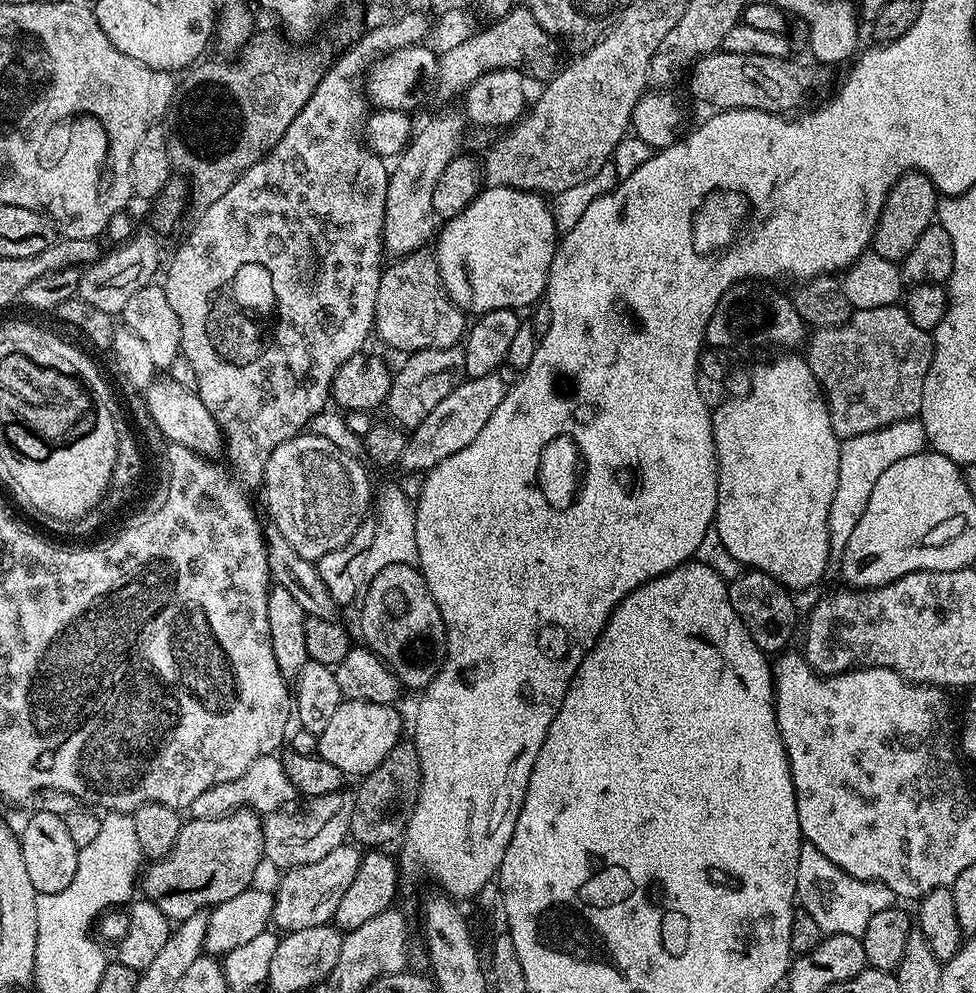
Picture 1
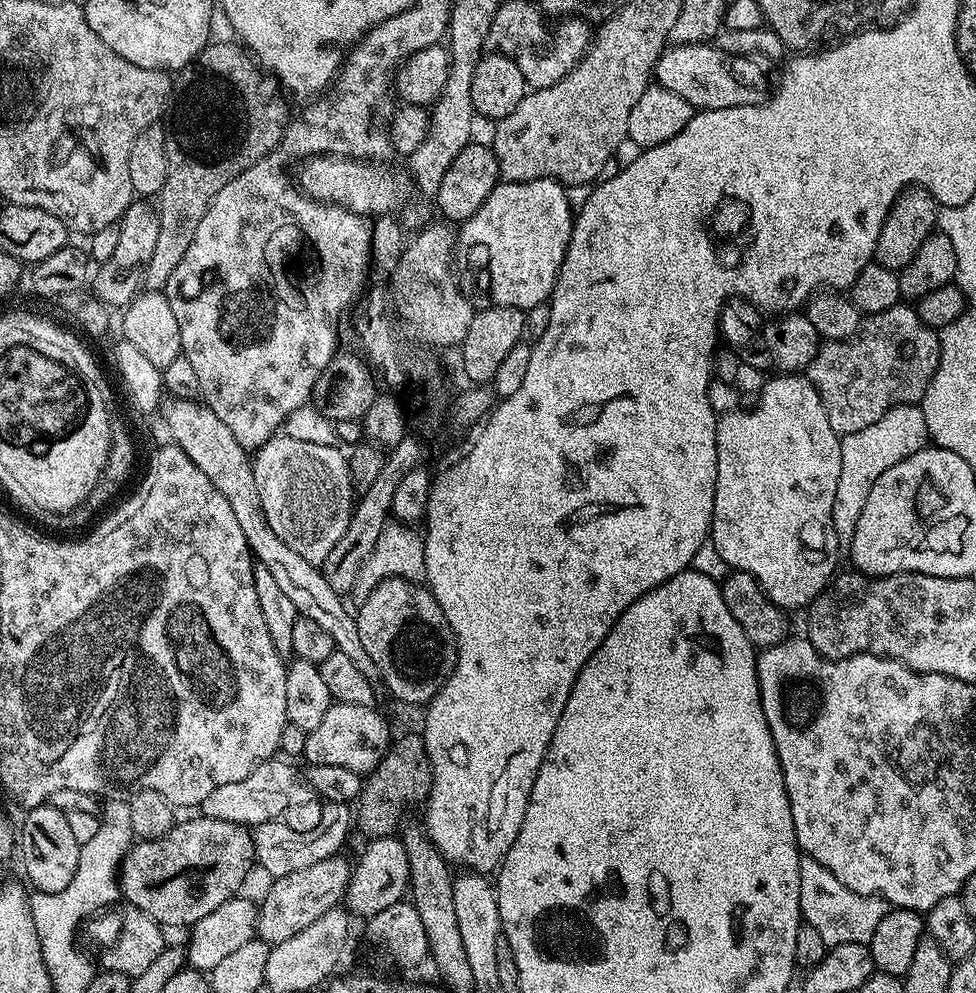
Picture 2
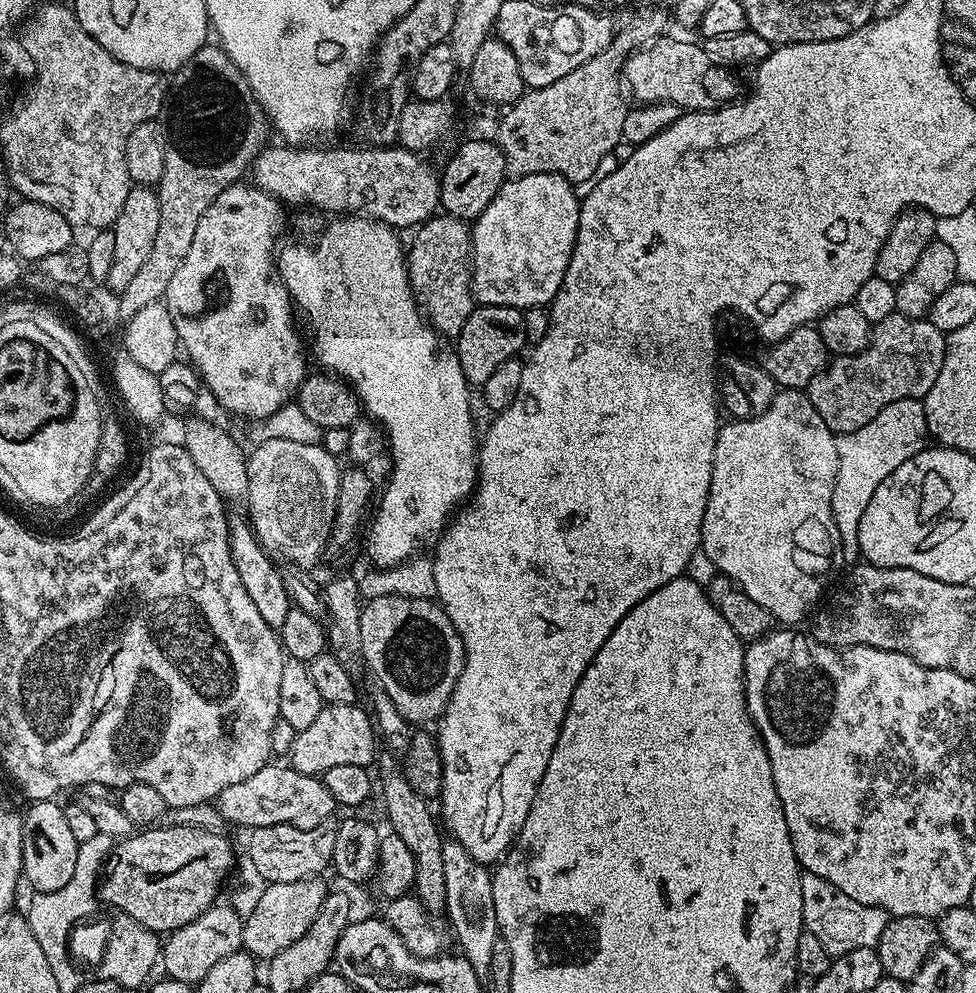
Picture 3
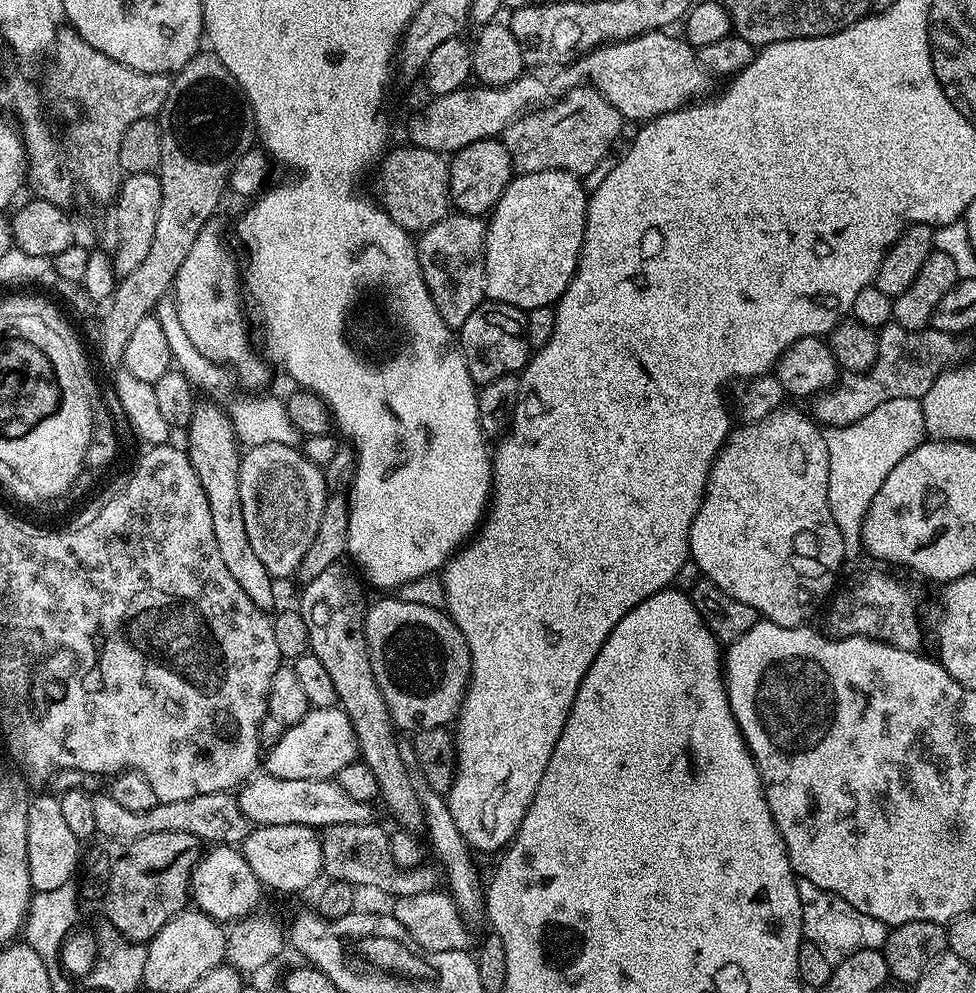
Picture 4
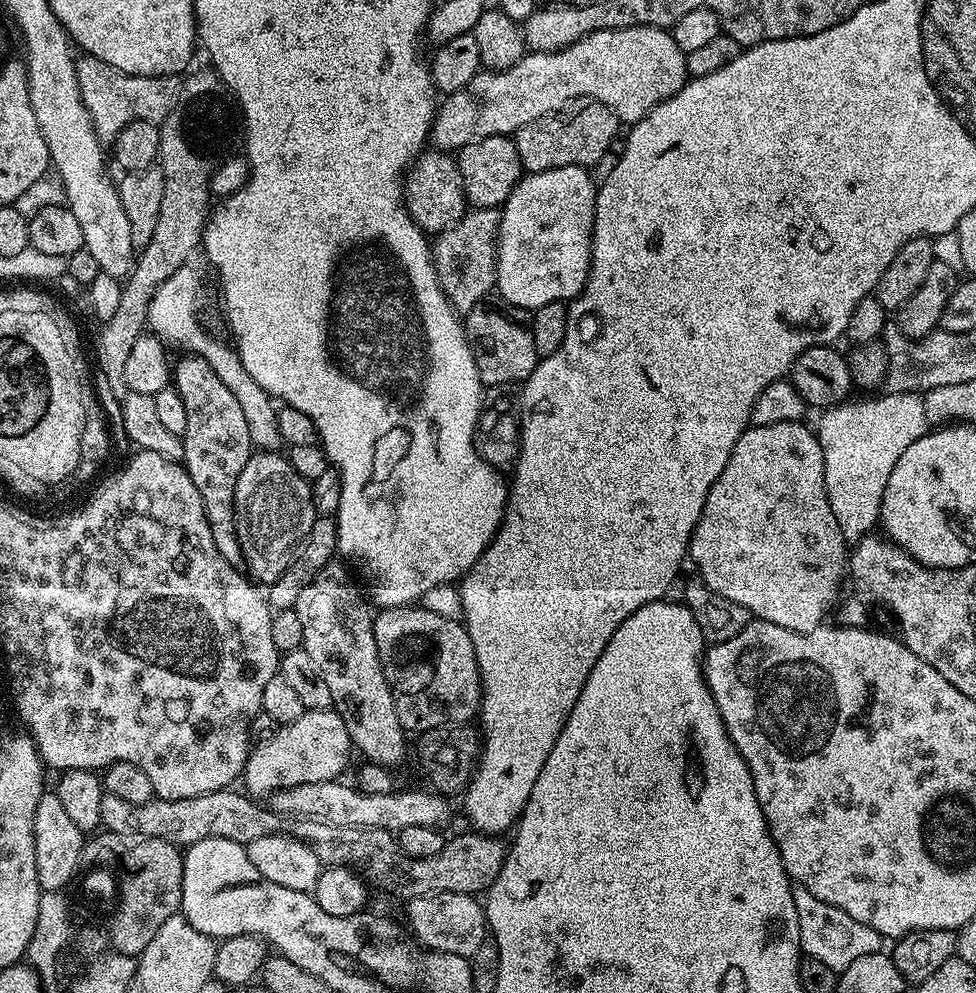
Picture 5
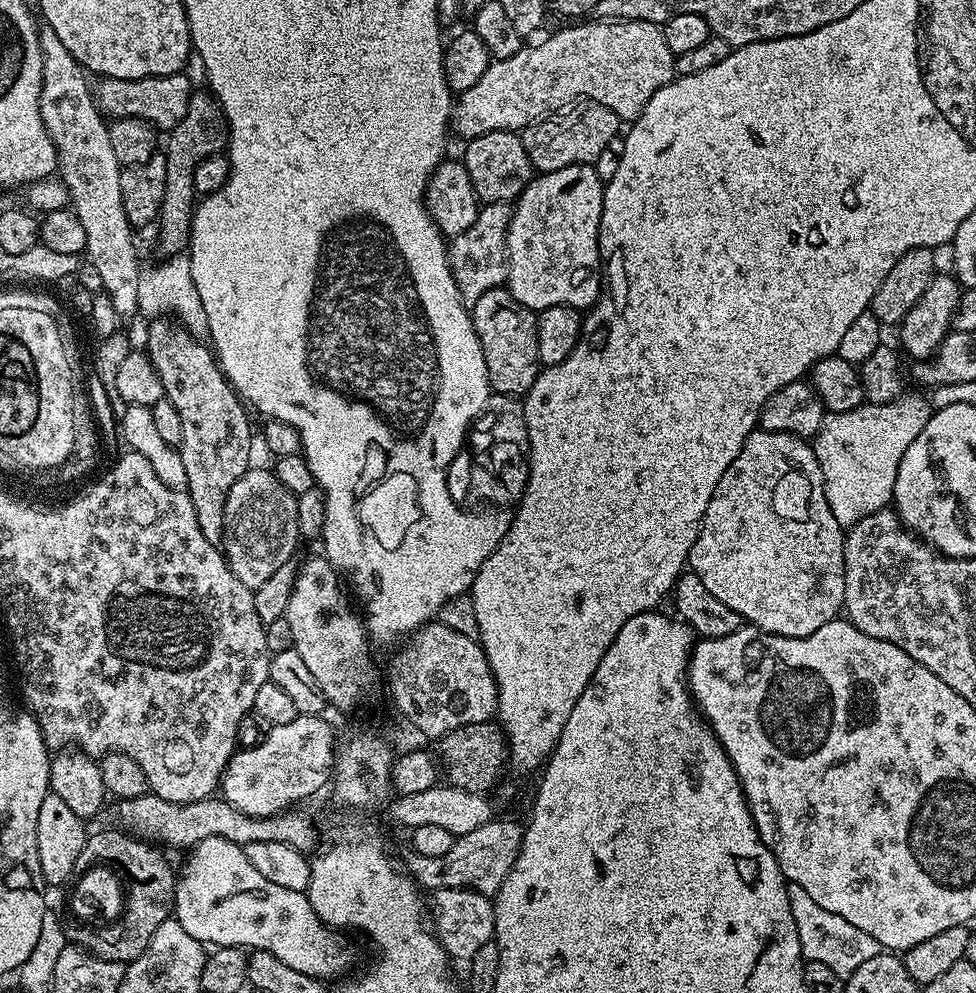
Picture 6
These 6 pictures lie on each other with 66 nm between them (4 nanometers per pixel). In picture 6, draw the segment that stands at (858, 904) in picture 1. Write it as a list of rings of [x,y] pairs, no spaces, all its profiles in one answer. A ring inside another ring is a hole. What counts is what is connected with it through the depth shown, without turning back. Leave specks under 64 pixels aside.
[[[797,884],[788,885],[788,897],[790,898],[790,914],[794,914],[794,922],[798,926],[798,940],[800,950],[805,961],[813,960],[822,962],[834,970],[834,974],[847,977],[862,966],[862,962],[874,958],[881,952],[878,942],[866,934],[866,930],[858,930],[858,926],[853,926],[846,922],[846,918],[838,918],[838,914],[830,914],[830,910],[822,910],[806,890]]]

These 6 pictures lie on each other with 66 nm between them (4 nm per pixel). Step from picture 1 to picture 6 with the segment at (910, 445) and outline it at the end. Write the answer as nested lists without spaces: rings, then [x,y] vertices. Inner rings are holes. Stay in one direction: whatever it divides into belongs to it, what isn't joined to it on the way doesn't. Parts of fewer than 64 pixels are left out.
[[[905,394],[885,404],[865,402],[854,410],[828,412],[825,415],[822,426],[816,431],[814,447],[824,479],[826,502],[830,502],[830,514],[838,518],[841,528],[847,530],[866,518],[866,514],[874,514],[892,504],[894,478],[898,478],[898,462],[902,462],[902,454],[906,454],[906,446],[910,446],[910,442],[914,442],[914,438],[926,430],[926,422],[932,417],[933,411],[927,395]]]

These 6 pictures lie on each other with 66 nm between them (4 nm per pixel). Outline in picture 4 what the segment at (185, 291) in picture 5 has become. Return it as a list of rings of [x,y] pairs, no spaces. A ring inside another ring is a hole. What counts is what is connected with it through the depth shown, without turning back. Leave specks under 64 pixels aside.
[[[168,296],[156,304],[154,314],[165,331],[166,342],[169,343],[172,360],[175,367],[191,382],[192,386],[199,391],[208,390],[209,399],[214,402],[222,402],[223,408],[234,426],[236,439],[243,447],[249,448],[268,444],[290,445],[297,447],[302,440],[301,434],[291,422],[287,411],[287,403],[281,399],[270,398],[268,394],[249,392],[239,386],[235,373],[225,367],[224,364],[216,363],[206,358],[188,338],[182,329],[182,322],[178,319],[175,301]]]

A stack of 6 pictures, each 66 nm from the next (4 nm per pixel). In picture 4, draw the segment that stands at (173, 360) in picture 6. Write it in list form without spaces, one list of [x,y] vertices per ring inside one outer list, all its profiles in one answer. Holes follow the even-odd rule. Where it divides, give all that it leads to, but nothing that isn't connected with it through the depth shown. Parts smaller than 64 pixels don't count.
[[[197,403],[186,429],[188,444],[186,451],[194,470],[198,474],[198,482],[202,482],[202,490],[206,490],[206,500],[210,502],[210,518],[214,518],[214,538],[218,541],[218,554],[222,554],[222,562],[230,574],[234,574],[234,582],[246,590],[246,598],[254,602],[254,606],[265,610],[277,607],[274,577],[262,566],[258,554],[250,547],[250,538],[246,538],[246,522],[242,519],[242,498],[240,497],[240,457],[242,445],[236,439],[234,426],[219,403]]]

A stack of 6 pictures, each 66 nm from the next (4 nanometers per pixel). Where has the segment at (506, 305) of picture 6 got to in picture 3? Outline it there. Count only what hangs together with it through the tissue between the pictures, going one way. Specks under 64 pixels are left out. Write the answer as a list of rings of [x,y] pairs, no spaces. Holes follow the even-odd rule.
[[[482,304],[473,307],[470,318],[466,318],[466,326],[462,326],[460,335],[455,337],[456,357],[462,366],[462,374],[469,385],[483,386],[486,378],[502,366],[502,362],[515,360],[526,348],[524,338],[524,313],[519,308],[510,306],[490,306]]]

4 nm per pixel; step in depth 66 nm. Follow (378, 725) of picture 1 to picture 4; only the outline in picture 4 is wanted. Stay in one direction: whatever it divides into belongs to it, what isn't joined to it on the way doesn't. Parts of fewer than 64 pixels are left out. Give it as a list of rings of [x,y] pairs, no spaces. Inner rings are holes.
[[[309,707],[306,718],[297,724],[285,727],[278,746],[267,749],[267,775],[274,778],[310,778],[311,780],[330,780],[342,770],[342,766],[357,763],[360,754],[358,738],[350,718],[343,708]]]

